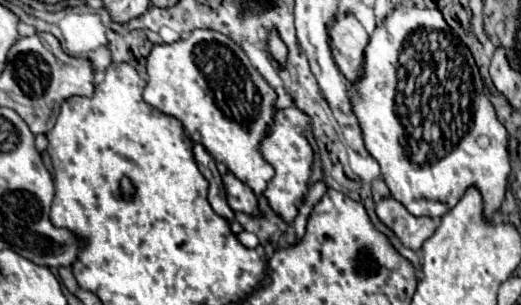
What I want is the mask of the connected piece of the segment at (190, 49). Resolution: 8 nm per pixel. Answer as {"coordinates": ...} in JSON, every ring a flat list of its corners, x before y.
{"coordinates":[[196,29,186,39,152,45,146,57,146,71,148,71,148,83,144,89,144,101,166,115,180,119,184,131,194,141,202,143,216,161,222,161,242,183,246,183,256,193,256,197,260,197,266,189,266,183,274,177,272,165,266,163,258,153,258,145,268,125,272,123,276,111,274,107,276,93,264,81,258,69,250,63,246,53,230,37,218,31]]}

